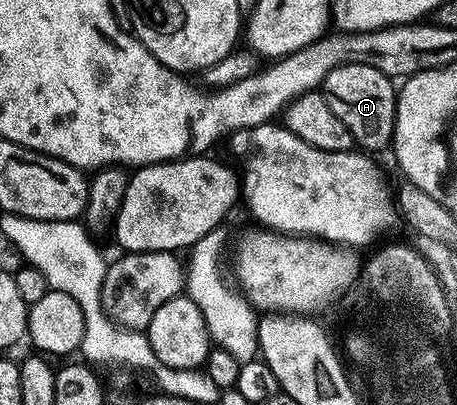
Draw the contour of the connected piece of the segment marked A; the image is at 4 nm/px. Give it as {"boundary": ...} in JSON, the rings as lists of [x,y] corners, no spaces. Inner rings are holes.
{"boundary":[[[344,62],[326,73],[320,93],[328,100],[328,108],[344,120],[344,128],[352,132],[355,143],[363,151],[382,150],[385,146],[387,149],[391,145],[398,100],[395,83],[387,74],[368,64]]]}

